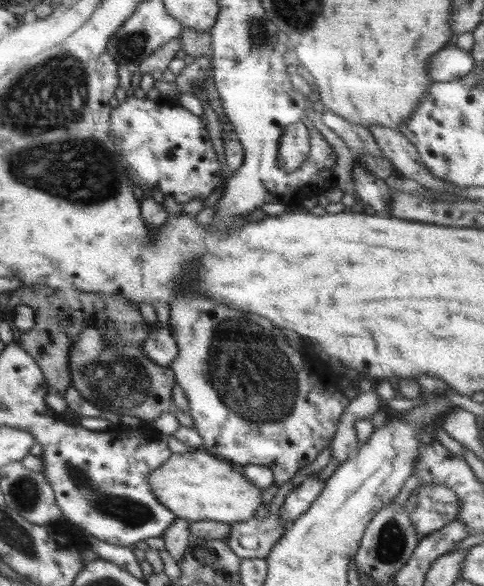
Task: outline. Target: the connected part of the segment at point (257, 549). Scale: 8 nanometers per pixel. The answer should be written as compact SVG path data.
M292 480L275 486L268 497L275 500L269 508L269 515L263 519L251 517L247 521L233 522L223 542L241 559L265 558L277 540L289 530L289 524L280 520L280 508L285 497L295 488Z

